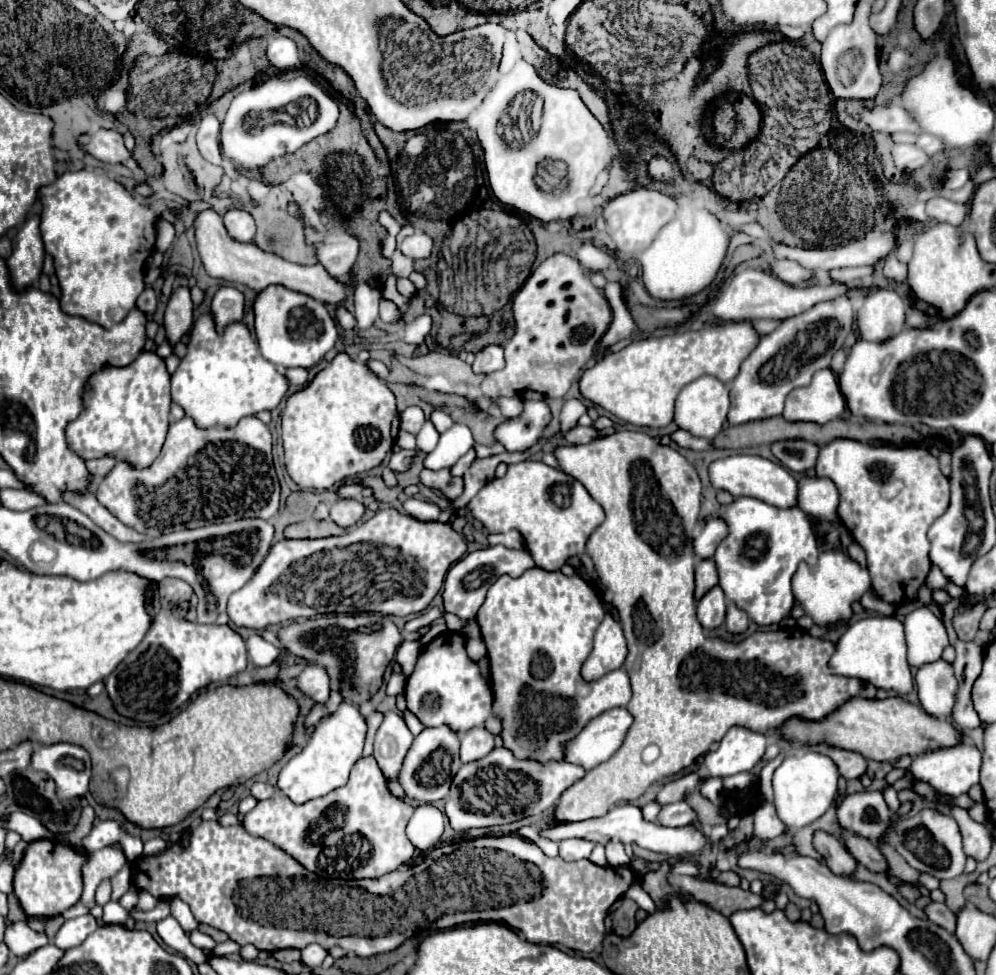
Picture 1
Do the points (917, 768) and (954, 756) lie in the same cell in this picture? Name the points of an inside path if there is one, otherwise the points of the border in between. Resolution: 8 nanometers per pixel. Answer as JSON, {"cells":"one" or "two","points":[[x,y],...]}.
{"cells":"one","points":[[935,760]]}

